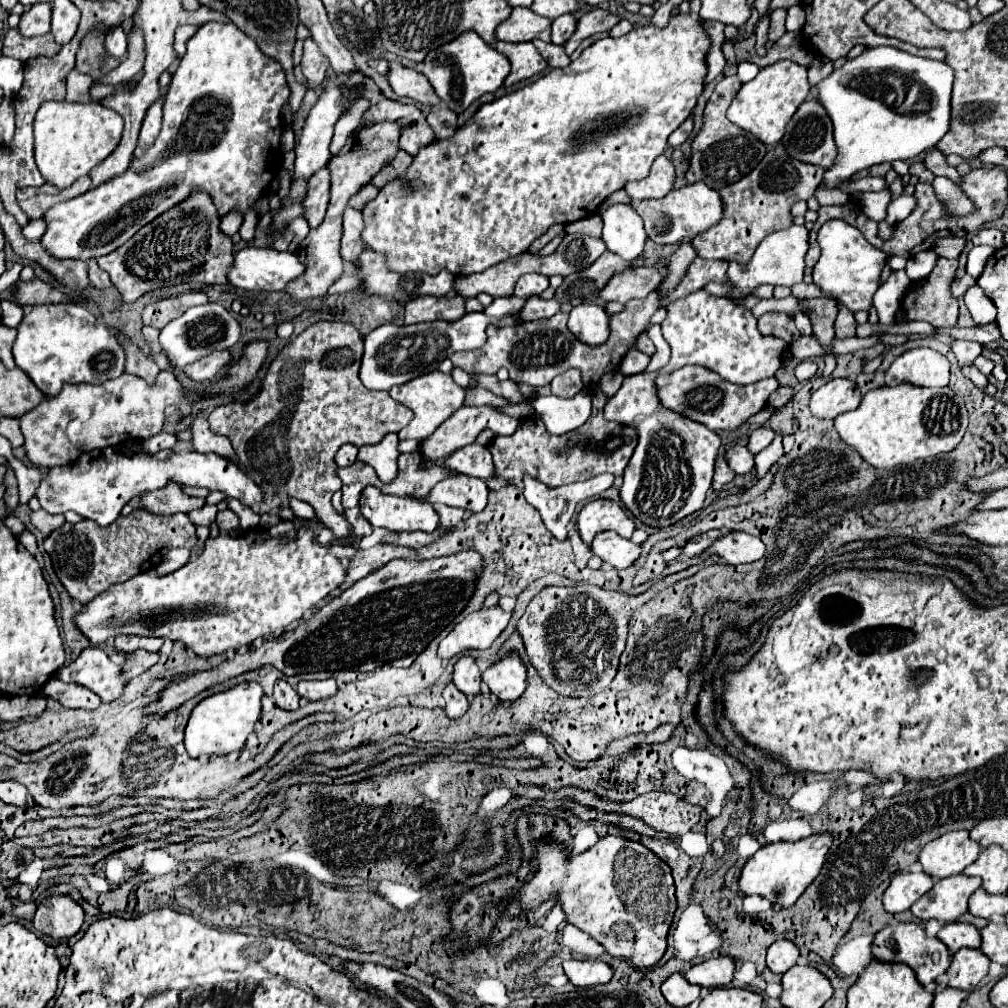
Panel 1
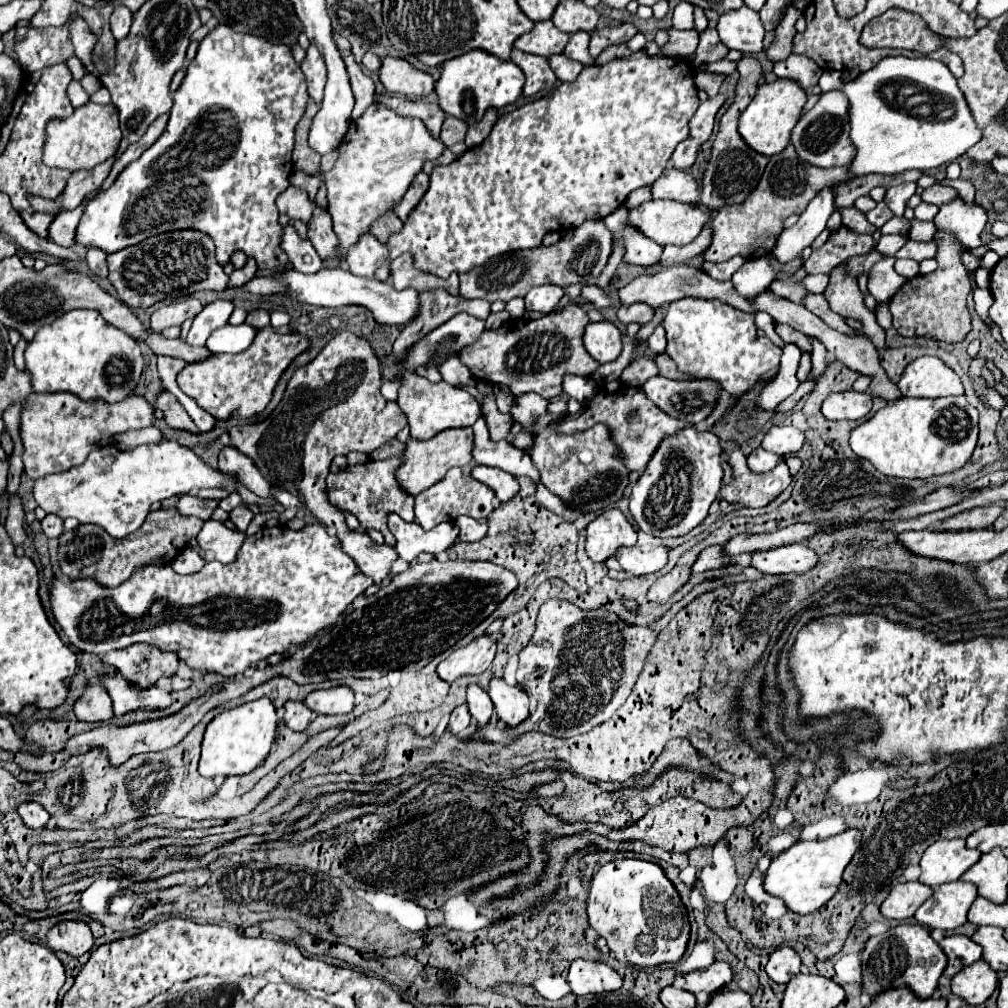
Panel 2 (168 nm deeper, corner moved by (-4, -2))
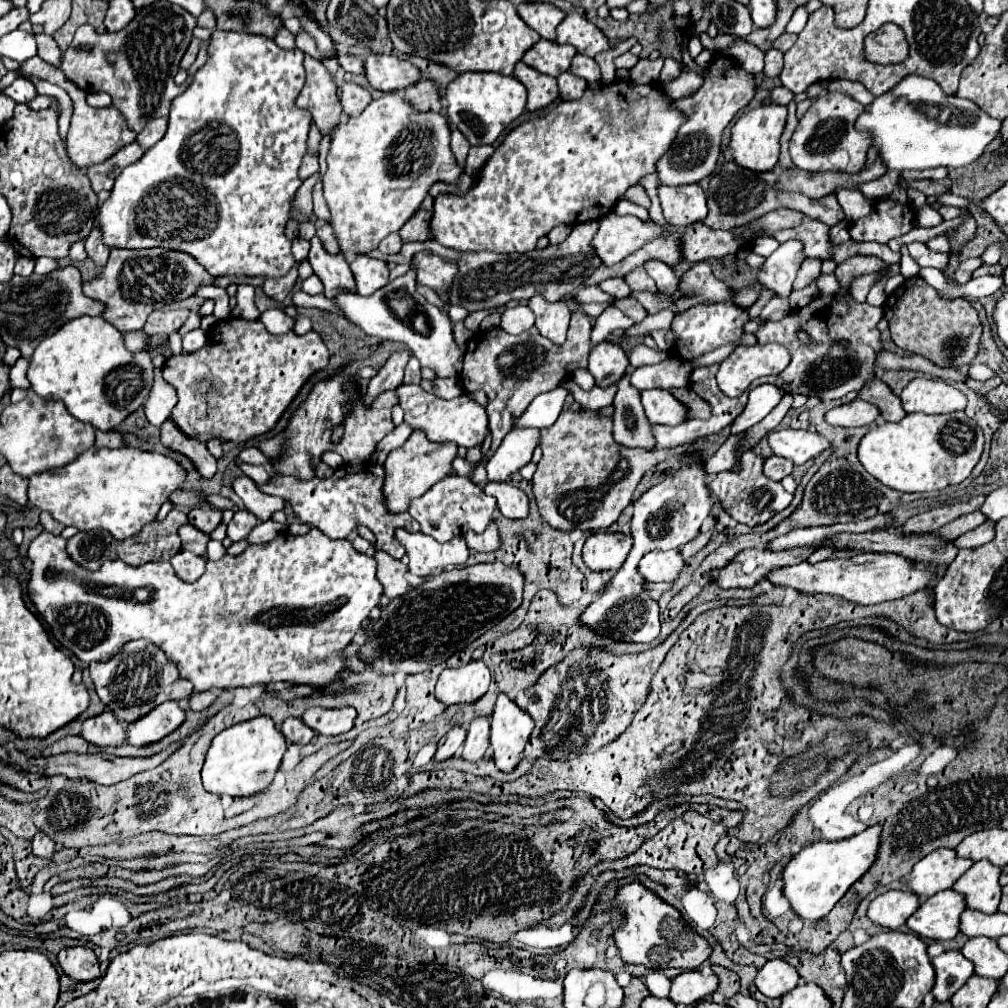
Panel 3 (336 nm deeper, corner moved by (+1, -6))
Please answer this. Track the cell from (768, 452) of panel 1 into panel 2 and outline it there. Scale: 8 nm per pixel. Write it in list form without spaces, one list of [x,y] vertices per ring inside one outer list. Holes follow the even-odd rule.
[[[735,450],[727,458],[727,462],[733,468],[733,482],[723,484],[721,488],[721,496],[727,502],[739,502],[743,506],[761,508],[769,504],[777,494],[781,494],[791,482],[791,472],[783,460],[771,472],[765,474],[751,472],[741,450]]]

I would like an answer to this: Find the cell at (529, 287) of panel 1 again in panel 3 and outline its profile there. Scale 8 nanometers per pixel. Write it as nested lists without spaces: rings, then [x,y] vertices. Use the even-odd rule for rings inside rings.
[[[542,296],[530,298],[528,308],[536,314],[536,328],[538,332],[552,340],[554,344],[564,344],[566,340],[566,330],[568,330],[568,322],[570,322],[570,308],[566,306],[566,302],[558,300],[558,302],[546,302]]]

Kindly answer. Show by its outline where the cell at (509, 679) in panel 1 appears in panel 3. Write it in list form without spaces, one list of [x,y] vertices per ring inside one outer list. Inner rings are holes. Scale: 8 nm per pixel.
[[[500,694],[490,724],[494,764],[502,772],[512,772],[522,760],[522,752],[534,728],[534,720],[528,712],[518,708],[506,694]]]

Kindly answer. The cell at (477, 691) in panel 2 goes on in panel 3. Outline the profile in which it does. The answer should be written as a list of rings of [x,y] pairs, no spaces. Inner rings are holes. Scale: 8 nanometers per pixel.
[[[480,716],[476,720],[472,720],[470,728],[468,728],[468,736],[464,740],[464,746],[462,746],[462,760],[468,760],[468,762],[478,762],[484,758],[484,752],[488,748],[488,742],[490,742],[490,722],[488,718]]]

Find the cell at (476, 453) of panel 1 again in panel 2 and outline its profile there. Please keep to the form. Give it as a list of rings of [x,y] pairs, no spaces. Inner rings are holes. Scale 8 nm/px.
[[[477,464],[477,466],[473,468],[473,476],[475,476],[479,482],[487,484],[489,488],[493,488],[495,494],[497,494],[497,498],[499,498],[501,502],[513,498],[513,496],[519,492],[519,484],[517,484],[515,476],[507,474],[507,472],[501,470],[501,468],[489,468],[489,466]]]

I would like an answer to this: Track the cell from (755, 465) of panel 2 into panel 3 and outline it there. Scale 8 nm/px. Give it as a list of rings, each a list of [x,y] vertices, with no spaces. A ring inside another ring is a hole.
[[[770,456],[764,462],[764,474],[770,476],[772,480],[782,480],[782,478],[790,476],[792,470],[794,470],[794,462],[790,462],[786,458],[780,458],[780,456]]]

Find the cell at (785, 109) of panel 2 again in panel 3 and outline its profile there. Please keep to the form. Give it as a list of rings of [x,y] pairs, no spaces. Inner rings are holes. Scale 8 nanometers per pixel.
[[[766,104],[740,116],[738,122],[732,126],[732,138],[730,138],[730,150],[734,162],[754,172],[774,170],[780,156],[780,136],[784,124],[786,124],[786,108],[780,104]]]

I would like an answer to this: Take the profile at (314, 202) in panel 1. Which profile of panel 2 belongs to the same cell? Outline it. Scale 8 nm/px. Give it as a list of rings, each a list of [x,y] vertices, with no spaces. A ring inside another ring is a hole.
[[[315,204],[313,216],[311,216],[311,222],[307,222],[307,228],[309,228],[307,236],[321,258],[329,258],[337,254],[337,236],[331,228],[331,214],[327,212],[327,208],[321,208]]]

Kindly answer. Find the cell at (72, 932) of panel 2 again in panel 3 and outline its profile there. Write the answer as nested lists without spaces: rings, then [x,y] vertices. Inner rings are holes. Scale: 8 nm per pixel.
[[[66,948],[58,954],[58,962],[74,982],[90,982],[102,976],[96,954],[90,948]]]

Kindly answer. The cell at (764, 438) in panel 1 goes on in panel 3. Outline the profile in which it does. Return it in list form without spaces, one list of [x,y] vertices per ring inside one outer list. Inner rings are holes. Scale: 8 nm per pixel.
[[[776,430],[768,434],[768,442],[776,456],[784,456],[794,464],[804,464],[814,460],[818,454],[830,450],[830,442],[822,438],[818,432],[808,430]]]

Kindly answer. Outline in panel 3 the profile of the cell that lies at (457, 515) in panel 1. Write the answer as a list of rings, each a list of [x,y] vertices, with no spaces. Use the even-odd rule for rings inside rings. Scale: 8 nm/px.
[[[494,522],[486,528],[484,534],[468,532],[464,538],[468,542],[468,548],[474,552],[494,552],[500,548],[500,534],[498,534],[498,528]]]

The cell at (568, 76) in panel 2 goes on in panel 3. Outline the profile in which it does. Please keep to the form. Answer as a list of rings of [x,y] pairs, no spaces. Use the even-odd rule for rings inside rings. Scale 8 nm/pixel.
[[[562,72],[558,76],[558,88],[560,88],[560,98],[562,100],[578,100],[582,98],[584,90],[586,90],[586,80],[570,74],[570,72]]]

